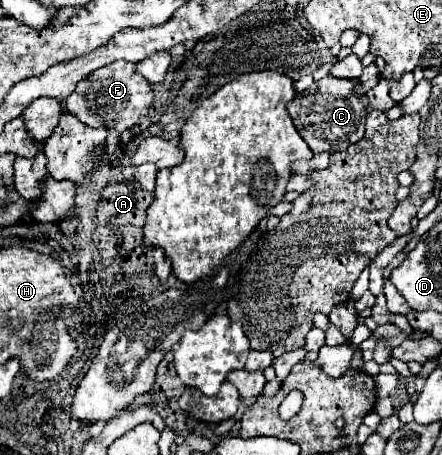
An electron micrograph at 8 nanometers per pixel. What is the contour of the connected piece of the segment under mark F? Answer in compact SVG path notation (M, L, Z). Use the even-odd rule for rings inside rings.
M114 61L104 69L96 69L76 85L72 95L66 97L66 109L88 127L106 127L118 133L130 131L140 123L142 117L148 115L148 109L154 101L152 85L138 75L134 67L136 65L128 61Z

